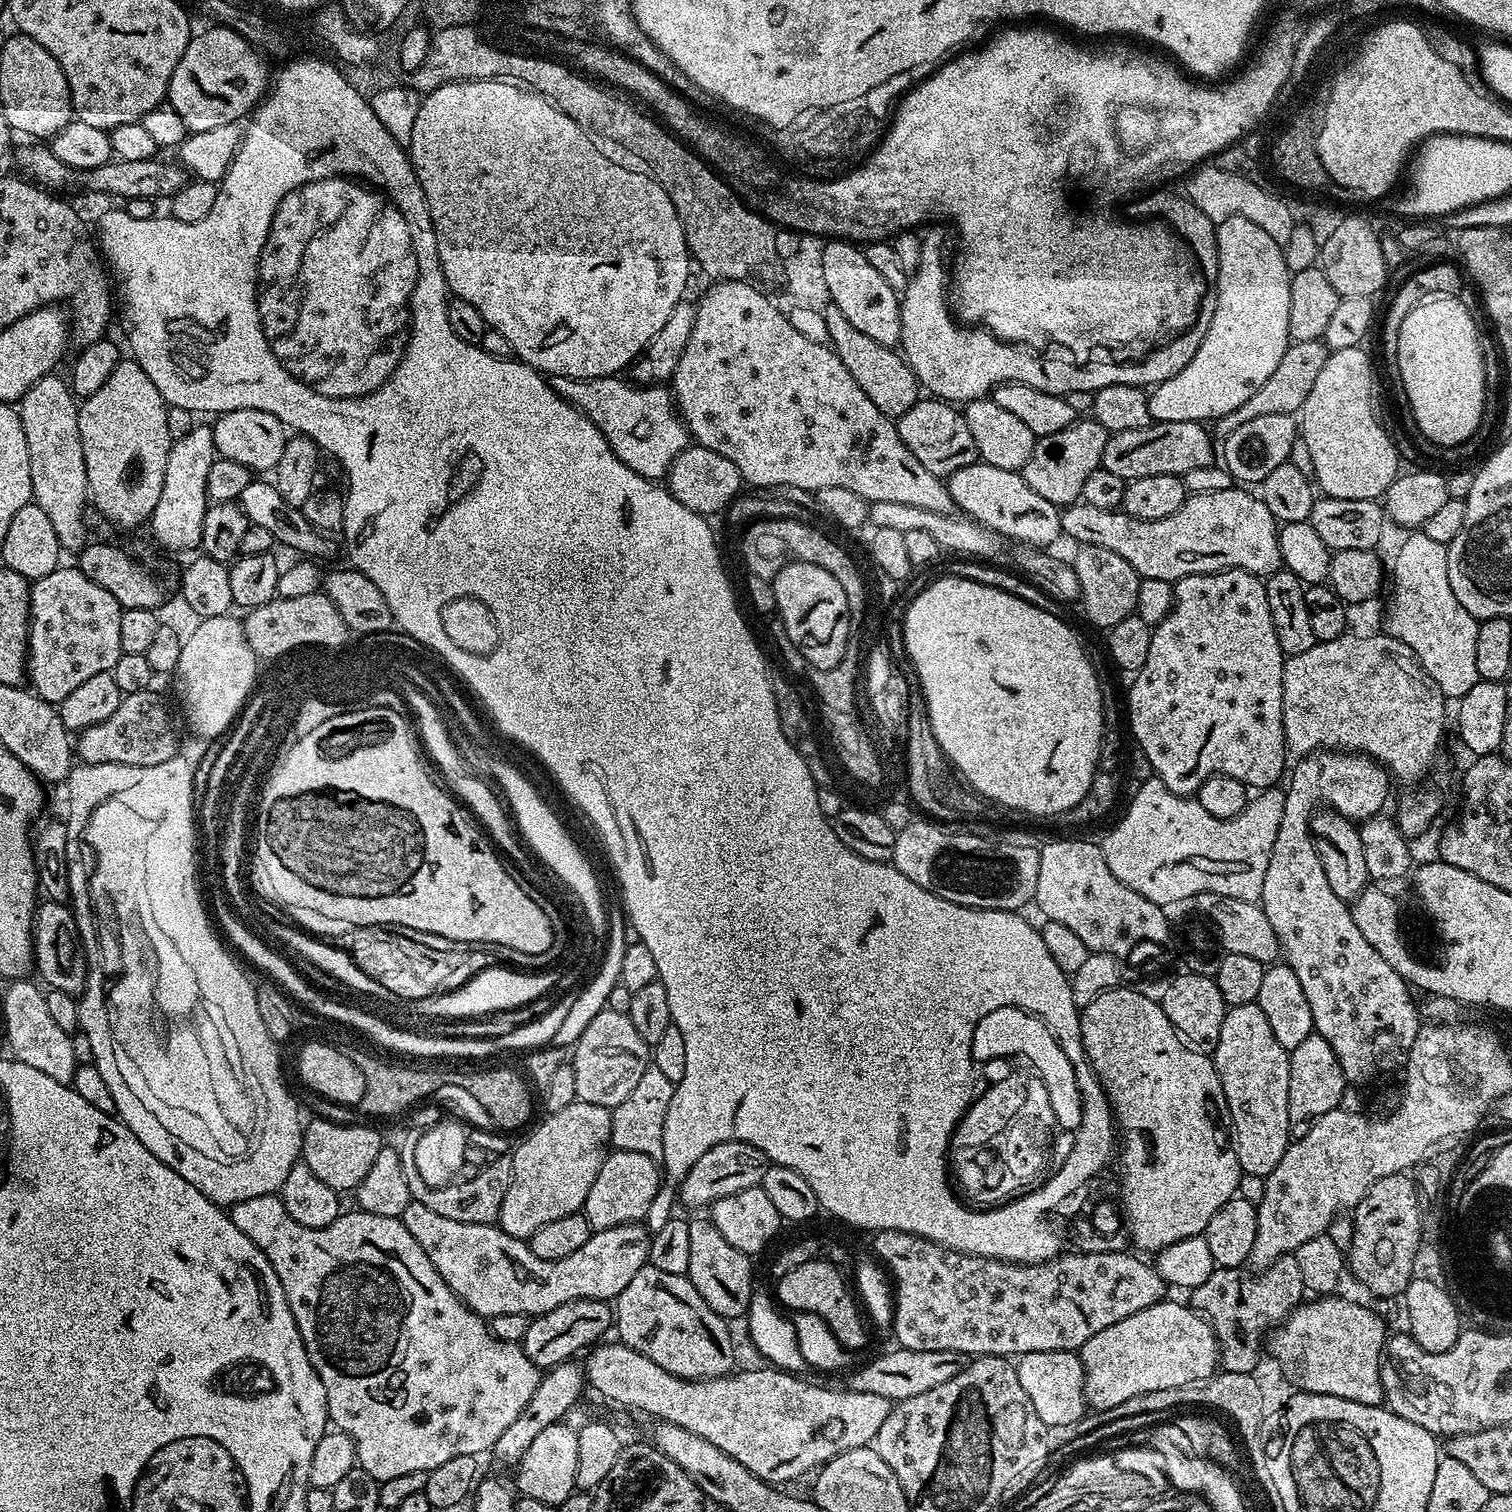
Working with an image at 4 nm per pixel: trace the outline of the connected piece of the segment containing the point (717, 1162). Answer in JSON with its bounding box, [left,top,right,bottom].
[678,1140,770,1209]

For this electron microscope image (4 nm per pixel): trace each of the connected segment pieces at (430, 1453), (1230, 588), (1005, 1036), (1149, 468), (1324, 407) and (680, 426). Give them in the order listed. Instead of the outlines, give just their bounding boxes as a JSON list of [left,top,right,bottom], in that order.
[[230,1195,542,1481],[1126,568,1285,797],[971,1007,1081,1132],[1100,420,1218,482],[1298,347,1402,500],[550,375,690,482]]

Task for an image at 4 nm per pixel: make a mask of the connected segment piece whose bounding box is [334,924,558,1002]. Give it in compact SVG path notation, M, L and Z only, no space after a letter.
M397 924L349 927L334 937L334 944L348 952L361 970L374 982L380 983L388 994L401 996L409 1002L464 987L469 980L488 968L544 970L558 960L558 955L552 949L542 954L526 954L514 950L514 946L498 946L498 942L458 942Z

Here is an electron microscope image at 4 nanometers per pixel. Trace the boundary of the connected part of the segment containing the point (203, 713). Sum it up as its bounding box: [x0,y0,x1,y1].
[174,614,258,737]

